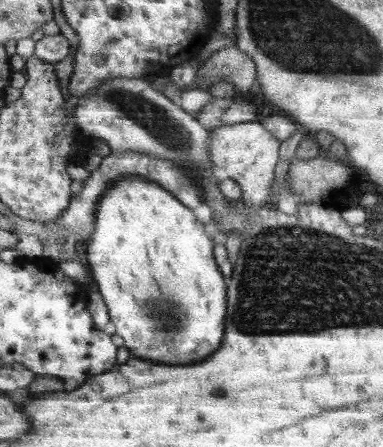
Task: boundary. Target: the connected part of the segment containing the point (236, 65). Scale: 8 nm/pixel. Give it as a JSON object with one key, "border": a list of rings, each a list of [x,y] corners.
{"border":[[[236,45],[213,54],[198,70],[196,87],[210,91],[222,78],[237,85],[240,94],[250,94],[258,81],[258,64]]]}

